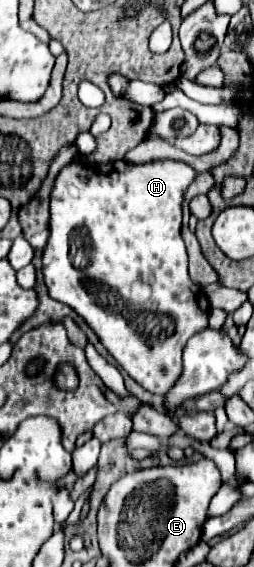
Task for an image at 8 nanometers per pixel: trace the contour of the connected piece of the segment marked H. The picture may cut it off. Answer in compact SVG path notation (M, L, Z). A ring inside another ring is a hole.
M157 159L149 163L127 163L123 161L123 167L119 165L119 171L111 169L109 165L85 165L85 163L75 163L71 161L65 165L59 175L55 177L53 189L51 189L51 203L49 203L49 239L43 249L41 261L43 261L43 279L49 289L49 295L61 303L67 303L71 309L75 309L87 323L89 327L97 333L99 341L105 345L105 349L115 357L115 361L133 377L139 385L143 385L147 391L155 395L165 395L177 377L181 375L181 349L185 347L185 341L193 337L195 333L207 329L207 319L209 319L209 301L207 295L201 287L195 285L193 291L193 281L189 279L187 273L187 253L185 253L185 243L181 239L181 201L183 201L183 191L187 185L193 181L195 171L183 163L183 161L173 161L173 159Z

